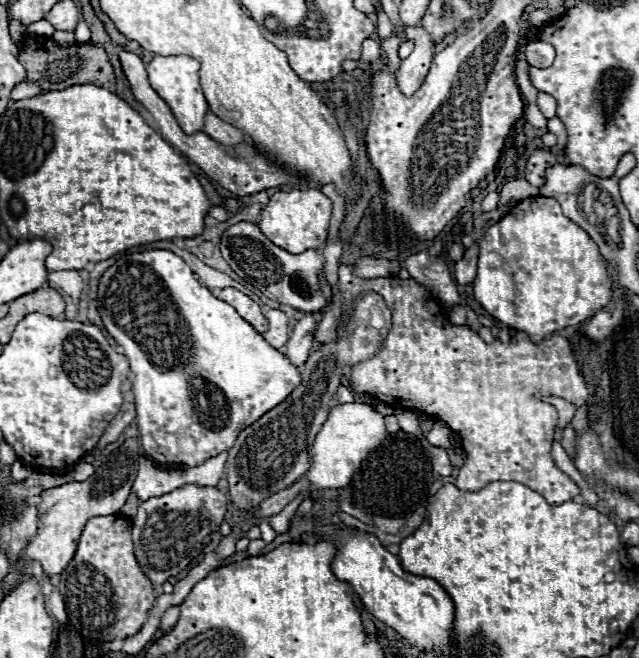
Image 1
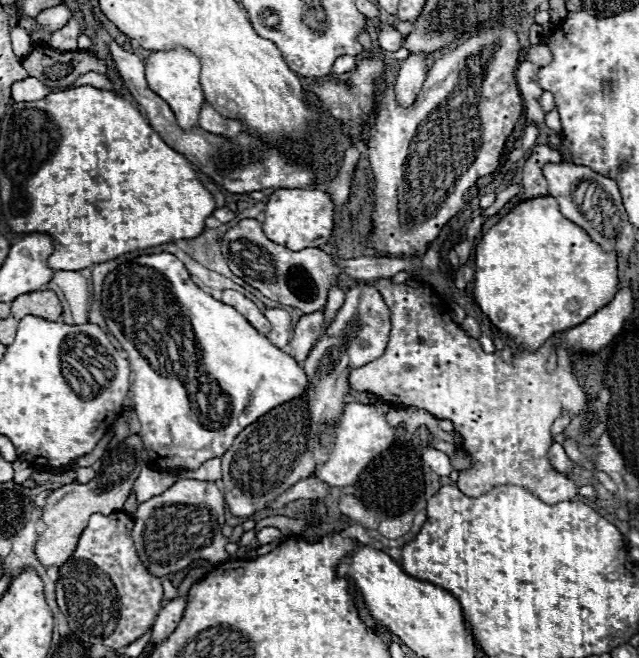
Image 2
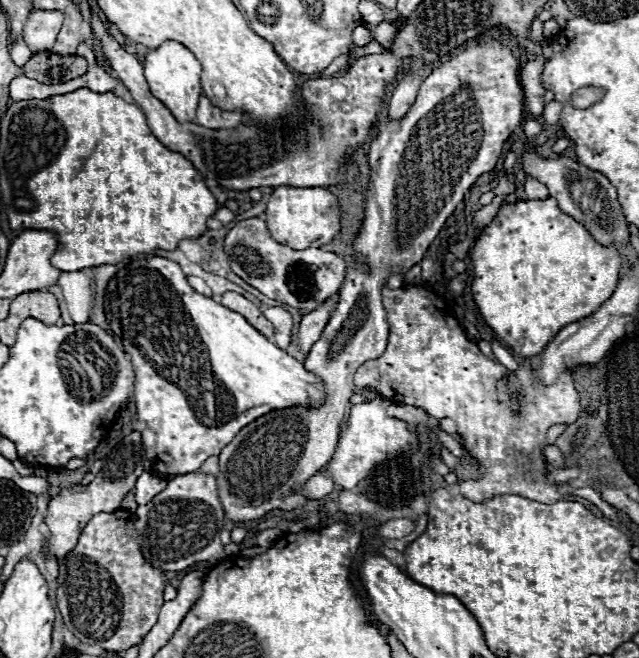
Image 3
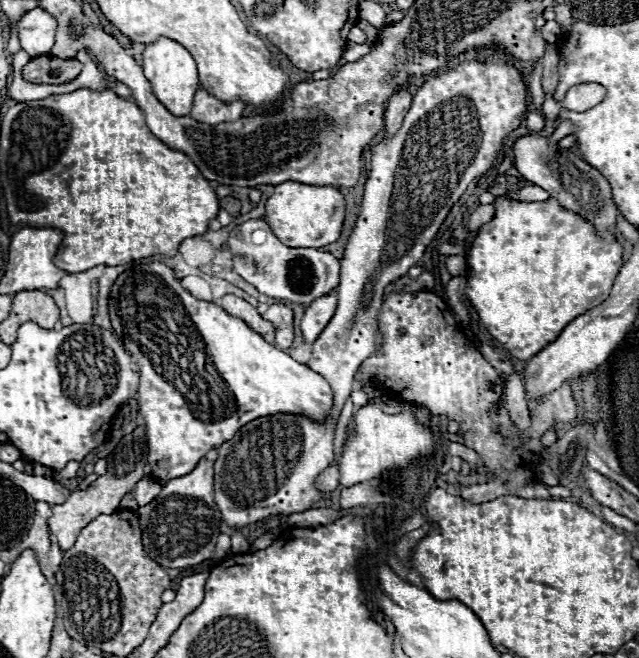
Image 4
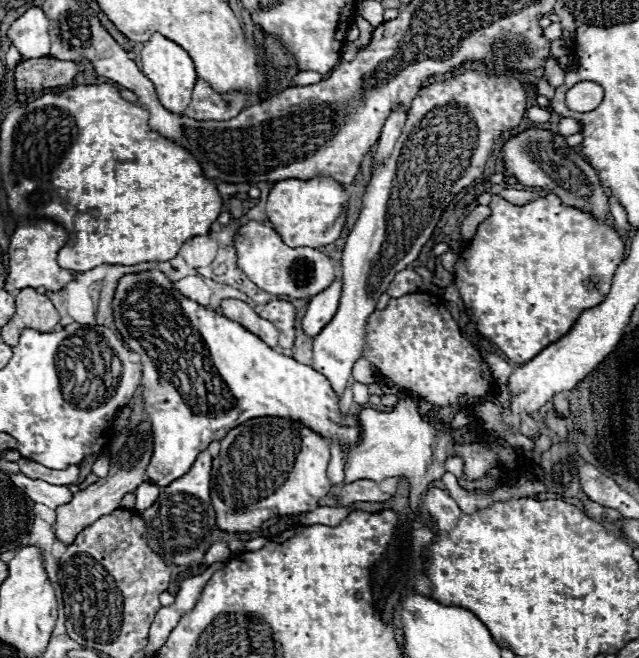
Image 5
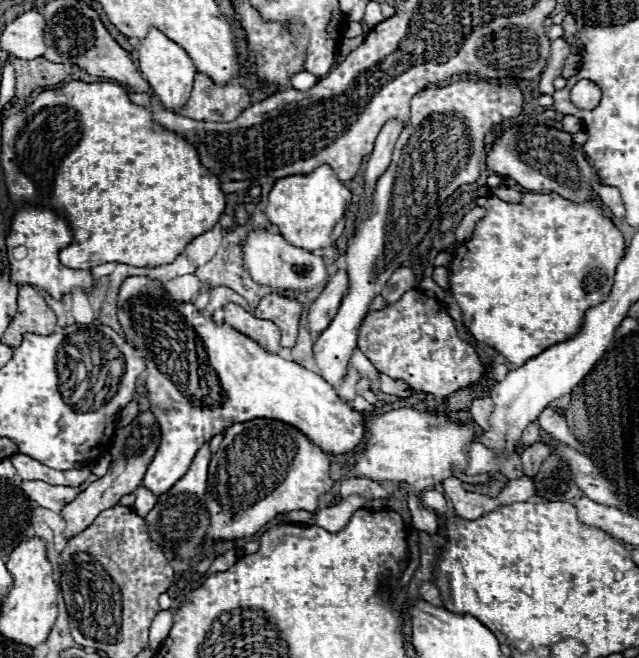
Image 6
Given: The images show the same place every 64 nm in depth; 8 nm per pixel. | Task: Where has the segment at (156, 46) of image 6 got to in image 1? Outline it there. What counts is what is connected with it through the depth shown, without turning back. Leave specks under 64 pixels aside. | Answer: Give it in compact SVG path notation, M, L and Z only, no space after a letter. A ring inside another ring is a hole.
M154 56L152 62L146 66L148 70L148 82L150 86L164 98L164 102L170 106L170 110L174 112L180 128L186 134L194 134L198 130L202 130L204 126L204 116L208 112L208 104L206 98L202 94L200 82L198 82L198 70L200 70L200 62L190 58L190 56Z

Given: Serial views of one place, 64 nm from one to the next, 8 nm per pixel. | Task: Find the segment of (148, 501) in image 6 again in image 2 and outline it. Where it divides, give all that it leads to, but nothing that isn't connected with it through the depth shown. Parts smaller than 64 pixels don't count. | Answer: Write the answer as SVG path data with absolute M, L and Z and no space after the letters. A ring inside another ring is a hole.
M144 466L134 484L134 494L136 494L138 502L146 502L152 496L158 496L160 492L168 490L178 480L178 476L180 476L180 472L156 472L156 470L150 470L148 466Z

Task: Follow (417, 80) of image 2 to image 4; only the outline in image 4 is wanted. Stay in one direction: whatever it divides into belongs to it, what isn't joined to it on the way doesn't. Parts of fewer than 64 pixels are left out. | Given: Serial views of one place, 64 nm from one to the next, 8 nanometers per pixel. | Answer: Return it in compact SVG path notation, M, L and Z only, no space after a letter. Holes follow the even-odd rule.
M402 90L396 96L392 96L388 110L386 110L386 134L384 134L386 140L390 140L400 130L404 116L412 104L412 96L414 96L414 92L410 92L410 90Z

